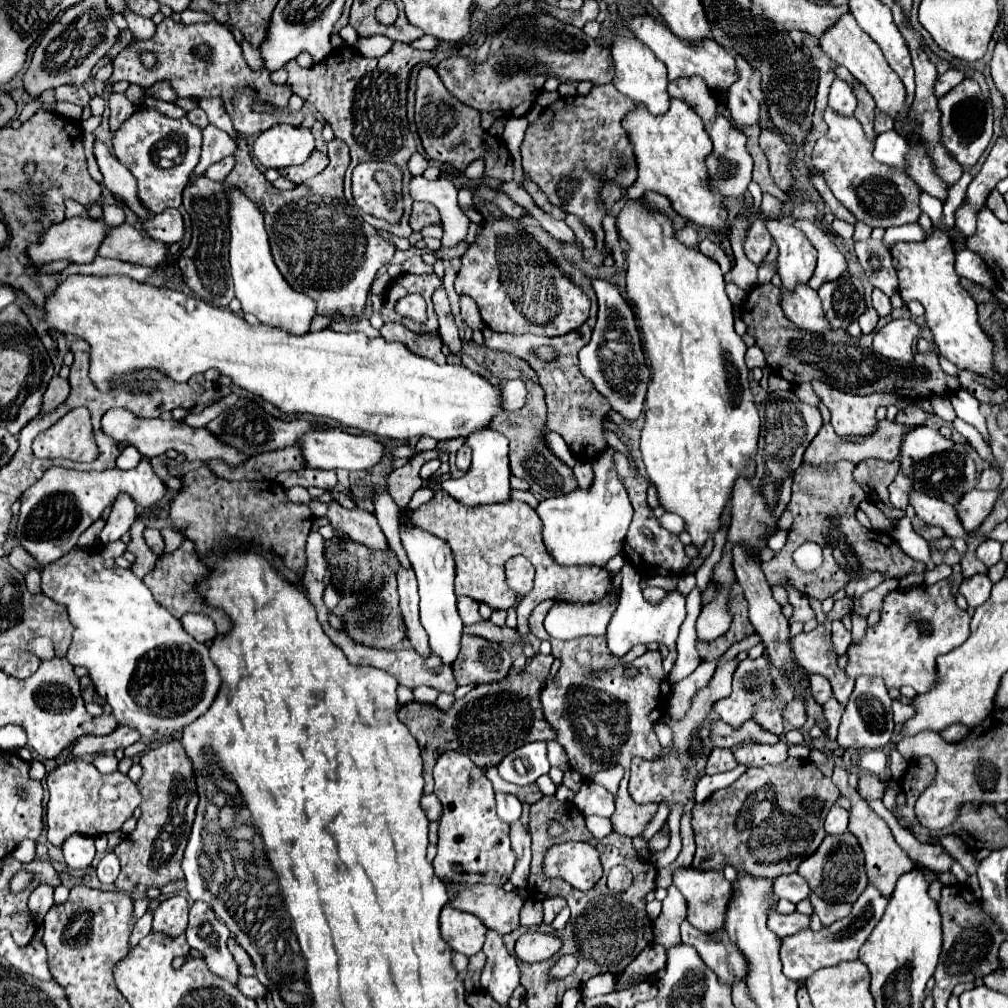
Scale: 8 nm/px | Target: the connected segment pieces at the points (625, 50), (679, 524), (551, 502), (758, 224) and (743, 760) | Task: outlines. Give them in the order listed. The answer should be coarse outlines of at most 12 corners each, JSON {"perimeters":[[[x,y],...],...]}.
{"perimeters":[[[612,35],[614,87],[668,111],[666,67],[636,37]],[[664,513],[662,525],[672,533],[682,533],[686,521],[676,513]],[[612,447],[594,485],[536,507],[550,557],[604,567],[632,505]],[[762,219],[754,221],[744,241],[744,253],[760,265],[772,247]],[[786,741],[734,751],[744,767],[780,765],[788,759]]]}

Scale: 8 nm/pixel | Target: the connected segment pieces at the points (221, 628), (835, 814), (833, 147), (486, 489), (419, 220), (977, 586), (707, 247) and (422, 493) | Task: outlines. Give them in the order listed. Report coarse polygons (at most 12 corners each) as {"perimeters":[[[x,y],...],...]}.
{"perimeters":[[[186,539],[144,577],[174,617],[200,613],[218,633],[230,619],[194,593],[208,573]],[[832,807],[824,829],[842,835],[848,827],[848,811]],[[822,113],[812,163],[870,227],[914,223],[918,185],[872,155],[854,117]],[[486,428],[466,437],[472,467],[442,489],[464,505],[510,495],[508,439]],[[414,203],[412,231],[440,225],[440,213],[432,203]],[[986,575],[962,579],[960,595],[972,609],[988,599],[992,589]],[[702,239],[698,249],[718,261],[722,273],[732,269],[730,257],[716,241]],[[416,491],[400,514],[400,537],[420,589],[430,649],[452,665],[460,653],[454,559],[448,543],[410,527],[430,501]]]}

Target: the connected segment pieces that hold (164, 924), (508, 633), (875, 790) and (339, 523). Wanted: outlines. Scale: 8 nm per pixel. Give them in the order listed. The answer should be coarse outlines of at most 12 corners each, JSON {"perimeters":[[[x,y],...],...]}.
{"perimeters":[[[166,899],[154,911],[152,931],[178,935],[188,925],[188,901]],[[490,621],[464,627],[464,633],[480,635],[494,643],[516,645],[522,637],[516,629]],[[872,773],[858,779],[858,793],[866,801],[882,799],[884,783]],[[338,503],[310,505],[334,529],[378,551],[388,541],[374,517],[364,509]]]}

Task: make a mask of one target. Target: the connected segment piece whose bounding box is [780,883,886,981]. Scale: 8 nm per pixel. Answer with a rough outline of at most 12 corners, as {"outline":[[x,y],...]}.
{"outline":[[872,883],[852,913],[782,939],[784,975],[858,959],[886,909]]}

